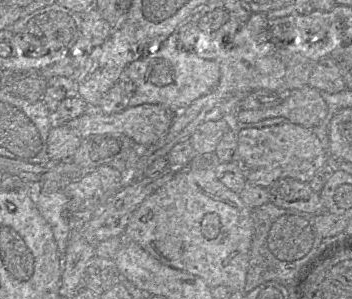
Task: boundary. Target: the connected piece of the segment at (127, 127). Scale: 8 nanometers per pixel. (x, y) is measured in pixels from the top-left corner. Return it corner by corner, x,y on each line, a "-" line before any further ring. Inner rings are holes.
142,104
134,107
128,107
120,113
105,114
98,108
89,108
82,116
69,120
65,123
67,126
76,130
82,139
93,135
105,134
123,134
130,137
139,148
146,148
157,143
169,131
176,113
159,104

